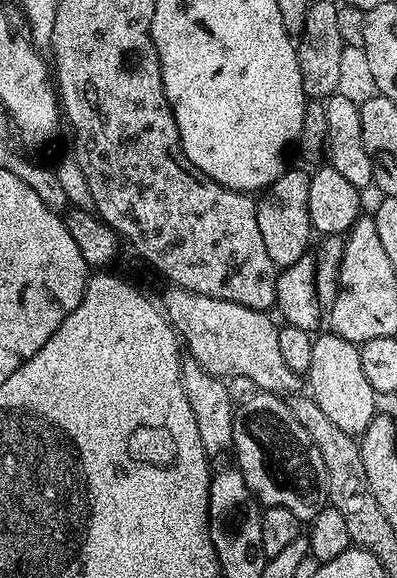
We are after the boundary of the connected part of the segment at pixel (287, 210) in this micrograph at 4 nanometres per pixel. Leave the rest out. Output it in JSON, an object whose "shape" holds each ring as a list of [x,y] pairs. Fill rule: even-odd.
{"shape":[[[287,169],[276,181],[261,192],[256,203],[256,225],[260,225],[260,233],[264,245],[268,249],[268,257],[272,257],[274,266],[283,269],[295,265],[296,261],[308,254],[312,247],[310,235],[312,228],[308,217],[308,185],[310,175],[307,172]]]}

